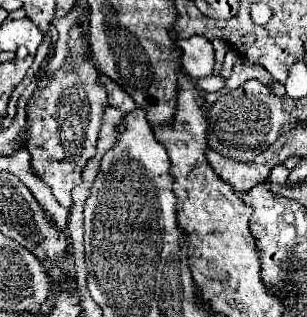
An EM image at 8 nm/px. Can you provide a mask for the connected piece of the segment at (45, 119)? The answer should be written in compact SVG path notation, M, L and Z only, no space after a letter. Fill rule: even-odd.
M81 16L69 30L69 56L63 62L63 66L59 70L53 72L49 84L43 90L35 90L33 96L27 102L27 140L25 140L25 148L31 154L31 170L51 188L53 196L57 198L57 202L61 206L65 206L67 210L73 208L73 200L71 200L71 190L75 186L81 184L81 172L83 166L95 156L95 146L97 146L97 134L101 128L101 118L105 108L109 106L107 100L107 90L99 80L99 72L95 68L95 62L91 58L91 50L89 50L89 38L85 34L85 30L81 28L85 16Z

